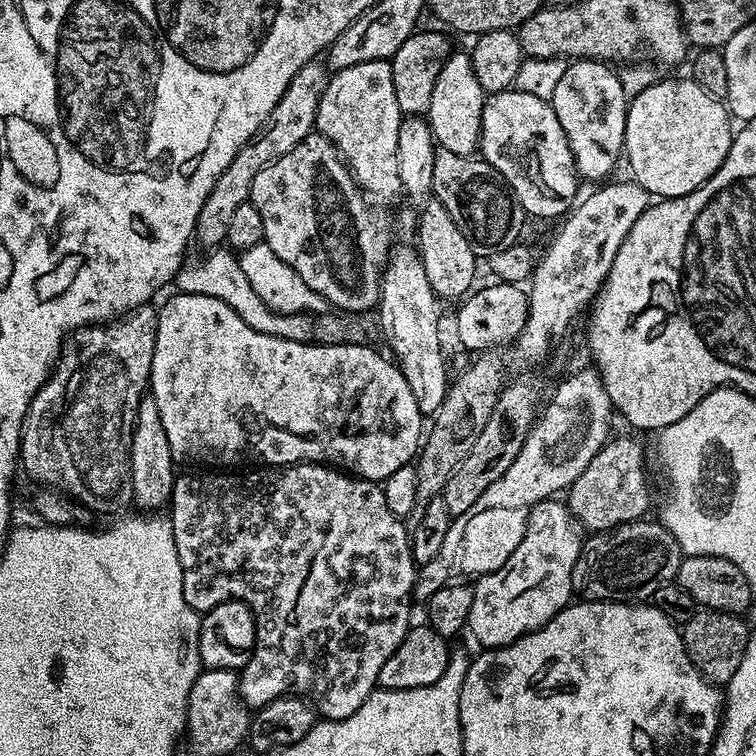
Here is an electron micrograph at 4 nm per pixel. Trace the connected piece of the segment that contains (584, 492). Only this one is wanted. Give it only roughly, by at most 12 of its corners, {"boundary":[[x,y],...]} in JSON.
{"boundary":[[609,439],[566,492],[589,533],[652,504],[644,448]]}

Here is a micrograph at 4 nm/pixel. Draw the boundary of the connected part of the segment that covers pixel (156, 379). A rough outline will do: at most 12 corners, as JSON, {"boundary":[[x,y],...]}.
{"boundary":[[180,292],[150,395],[172,459],[383,482],[419,412],[361,342]]}

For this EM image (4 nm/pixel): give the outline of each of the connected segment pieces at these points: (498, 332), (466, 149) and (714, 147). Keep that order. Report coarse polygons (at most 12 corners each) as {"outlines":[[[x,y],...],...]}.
{"outlines":[[[477,287],[456,312],[456,340],[472,354],[519,340],[529,293]],[[453,51],[426,113],[435,143],[479,147],[486,94],[471,55]],[[657,79],[628,101],[623,155],[656,198],[726,162],[725,101]]]}

